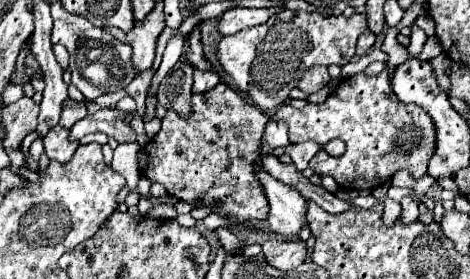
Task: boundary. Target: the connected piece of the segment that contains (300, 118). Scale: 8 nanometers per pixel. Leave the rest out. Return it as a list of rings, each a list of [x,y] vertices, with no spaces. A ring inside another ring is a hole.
[[[387,70],[377,76],[359,72],[343,78],[323,104],[307,104],[303,110],[283,104],[271,120],[287,122],[291,144],[313,140],[319,146],[325,146],[333,138],[343,140],[347,144],[343,156],[335,158],[325,150],[319,150],[309,166],[319,176],[333,176],[337,184],[347,190],[377,188],[401,168],[407,168],[419,178],[427,172],[427,162],[435,152],[435,128],[431,118],[415,104],[397,102],[397,96],[389,86]]]

